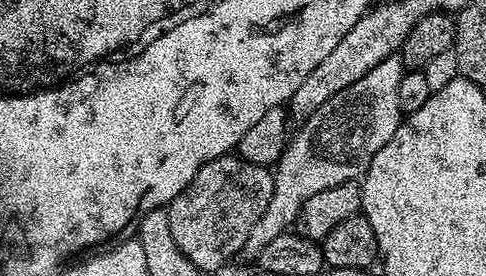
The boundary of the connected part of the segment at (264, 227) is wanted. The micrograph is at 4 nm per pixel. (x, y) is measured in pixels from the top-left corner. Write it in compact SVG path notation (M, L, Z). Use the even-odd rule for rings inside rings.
M399 54L386 57L374 69L366 73L366 77L358 77L354 85L342 89L326 105L319 107L313 115L303 120L299 124L300 132L291 136L290 142L284 149L284 156L280 162L275 164L274 174L274 193L270 197L268 211L250 229L250 237L246 237L246 245L243 254L258 257L274 237L285 234L295 224L297 217L300 216L302 205L314 197L314 193L322 193L322 189L330 189L330 185L342 185L359 180L368 172L370 161L374 161L374 153L394 137L394 133L399 129L402 122L402 112L398 105L398 81L402 81L406 68L400 60Z

